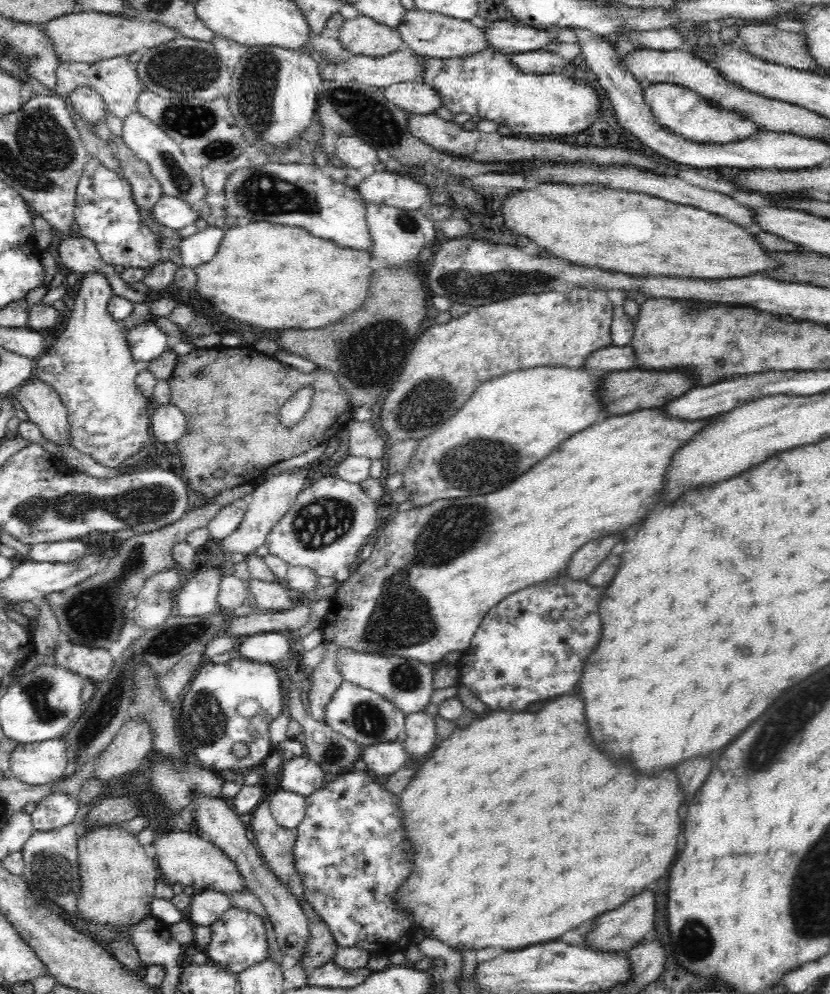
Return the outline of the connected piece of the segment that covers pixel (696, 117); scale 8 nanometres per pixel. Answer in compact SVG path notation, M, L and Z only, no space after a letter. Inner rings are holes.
M670 82L650 83L642 90L642 94L658 124L696 143L728 144L730 142L742 142L742 140L758 136L758 133L764 131L741 112L734 112L723 106L713 104L694 90L682 85Z

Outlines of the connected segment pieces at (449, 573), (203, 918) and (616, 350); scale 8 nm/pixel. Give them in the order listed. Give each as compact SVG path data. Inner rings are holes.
M662 408L654 410L640 410L632 412L628 416L612 416L600 422L598 426L590 426L572 438L568 438L564 444L560 444L558 450L554 450L550 456L540 460L540 464L532 466L526 474L516 478L512 484L504 486L498 492L492 492L488 496L468 496L468 498L448 498L432 501L421 507L414 507L408 511L398 511L394 518L386 524L384 534L376 535L374 538L374 552L371 552L370 558L351 573L348 580L345 580L336 593L330 599L331 605L324 621L324 646L326 646L326 656L324 660L314 667L314 680L310 688L310 712L309 715L320 723L325 722L326 708L332 695L340 686L342 675L336 669L336 648L346 646L357 652L369 652L369 654L378 654L380 656L402 656L408 659L419 660L430 665L430 662L439 661L449 652L458 652L468 649L471 645L472 637L484 621L486 614L490 612L504 597L518 592L520 588L529 587L556 577L556 574L563 573L566 564L570 562L572 554L582 548L588 540L596 540L596 536L604 536L604 532L616 532L616 528L628 528L628 524L636 524L640 516L644 516L644 508L648 508L648 496L660 488L660 480L664 480L664 468L668 468L668 460L672 460L672 452L680 448L680 440L688 440L692 432L700 432L700 424L708 424L708 420L694 420L694 422L680 422L672 416L668 416Z
M210 889L199 895L193 894L188 914L194 924L210 926L214 920L222 916L230 907L230 896Z
M611 345L590 353L585 366L588 370L604 370L604 372L636 369L636 358L633 351L630 345L624 347Z

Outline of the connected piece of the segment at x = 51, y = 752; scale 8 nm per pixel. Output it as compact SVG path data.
M62 737L44 742L19 744L11 754L12 774L21 782L39 786L64 774L69 754Z

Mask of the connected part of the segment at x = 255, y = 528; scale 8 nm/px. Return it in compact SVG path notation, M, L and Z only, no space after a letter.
M295 469L285 471L276 476L271 476L263 484L256 486L248 498L249 505L244 518L241 520L240 526L230 535L224 537L221 541L214 541L218 545L219 550L225 555L230 552L241 552L244 555L253 554L259 546L264 545L264 540L268 536L268 532L294 504L298 493L304 489L308 474L306 471Z

